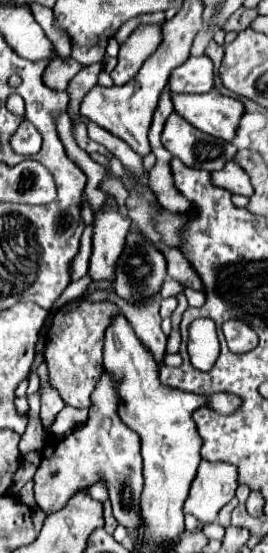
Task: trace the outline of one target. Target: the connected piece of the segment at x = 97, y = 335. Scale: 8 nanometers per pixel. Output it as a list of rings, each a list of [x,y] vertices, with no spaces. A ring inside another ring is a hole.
[[[93,283],[89,289],[69,303],[67,313],[55,313],[53,323],[49,327],[49,341],[45,345],[45,363],[49,369],[51,385],[59,389],[63,401],[77,409],[89,409],[91,393],[99,377],[103,375],[103,339],[105,329],[111,325],[115,315],[119,315],[119,307],[111,305],[111,301],[89,301],[87,295],[95,289],[113,289],[113,283]],[[55,325],[55,327],[53,327]]]

